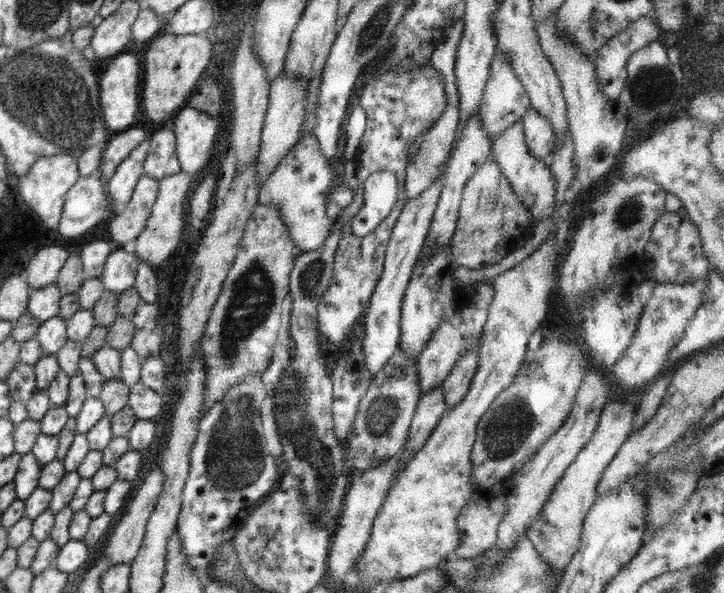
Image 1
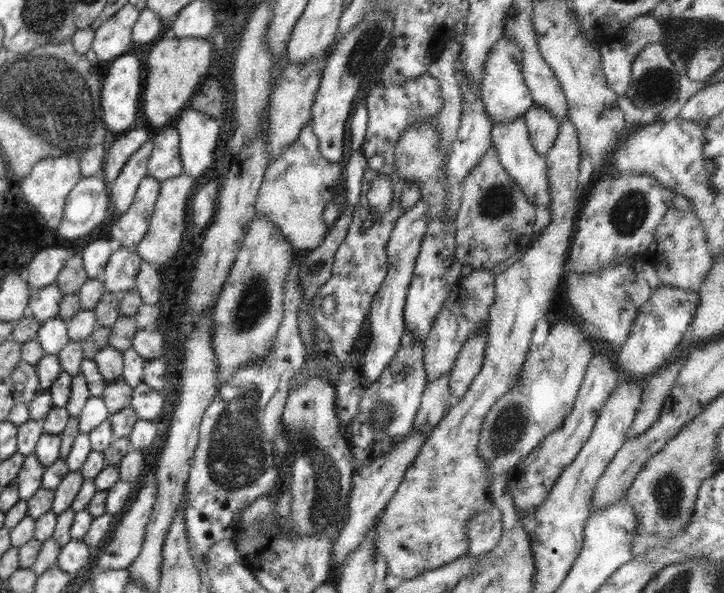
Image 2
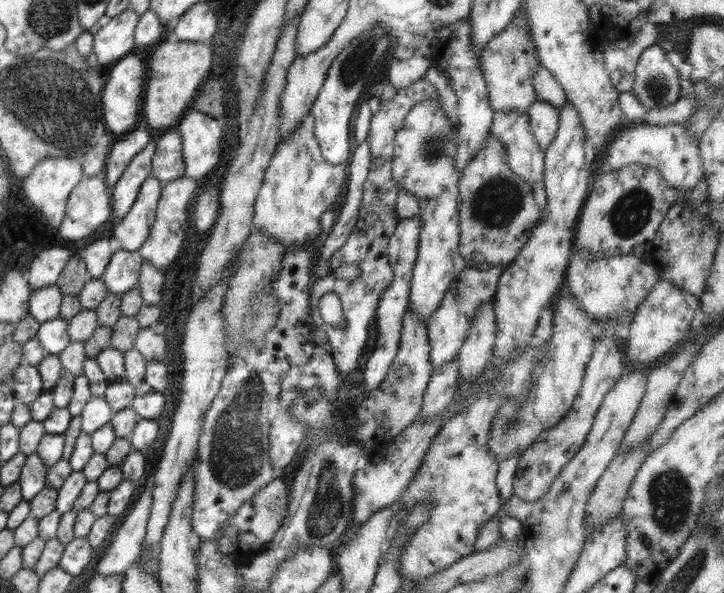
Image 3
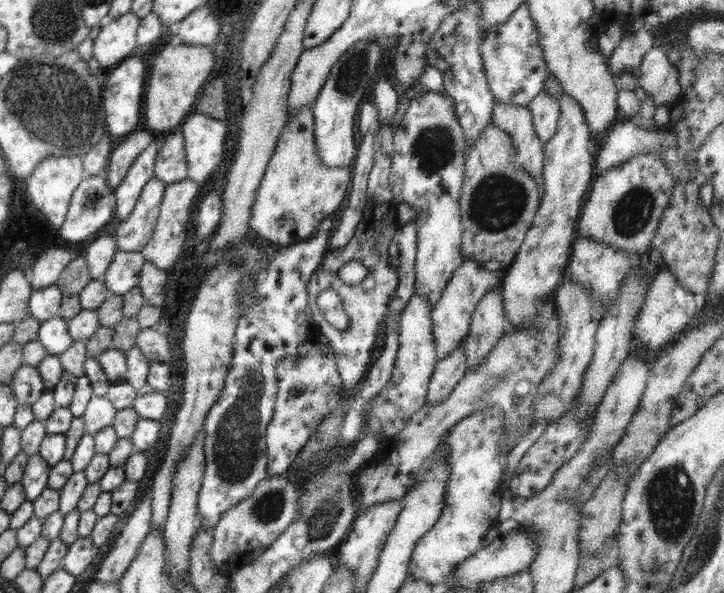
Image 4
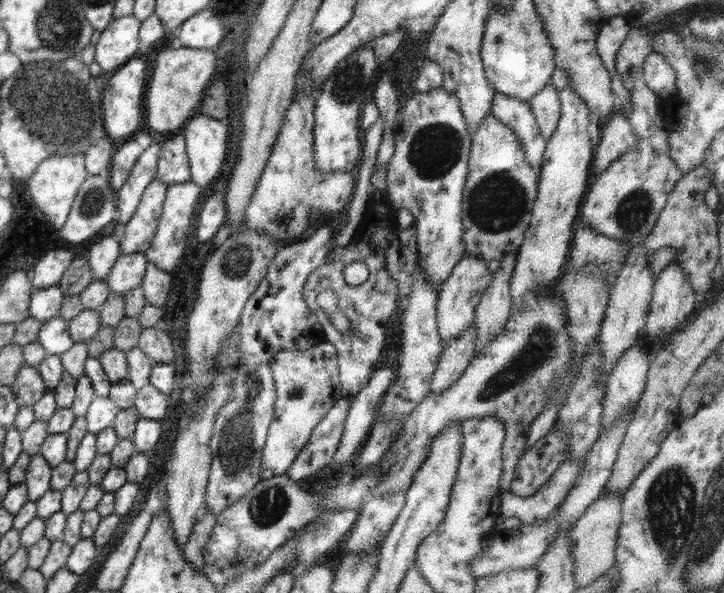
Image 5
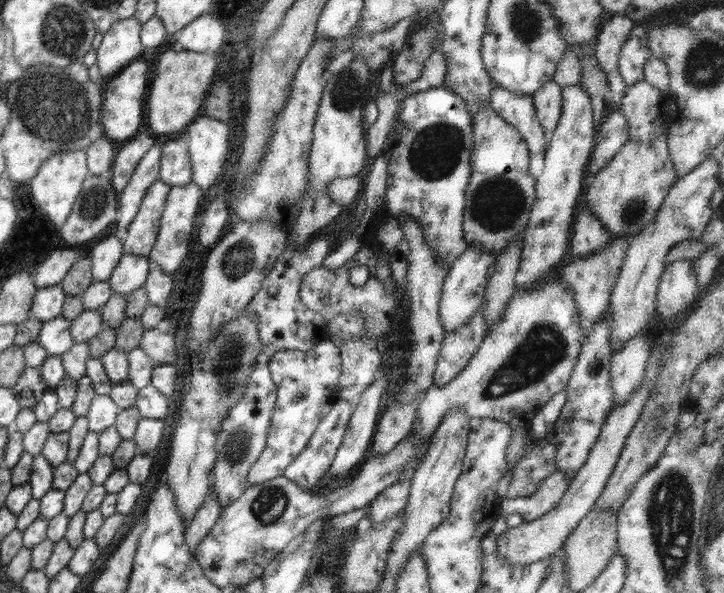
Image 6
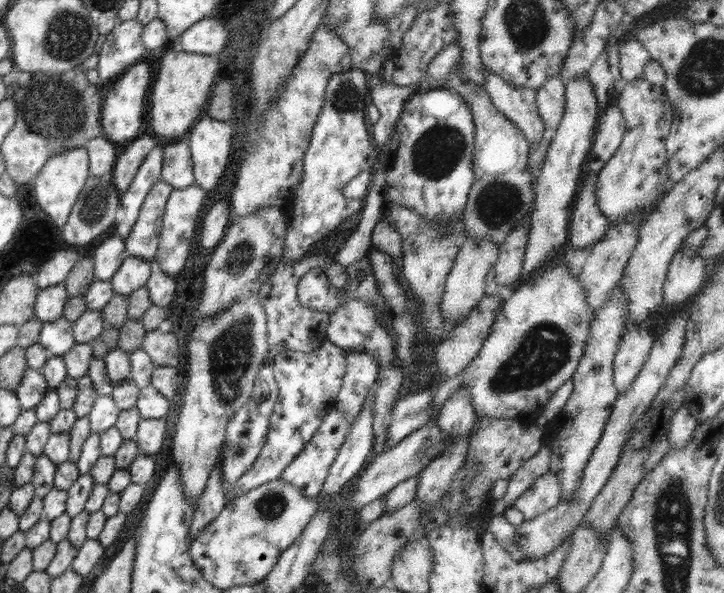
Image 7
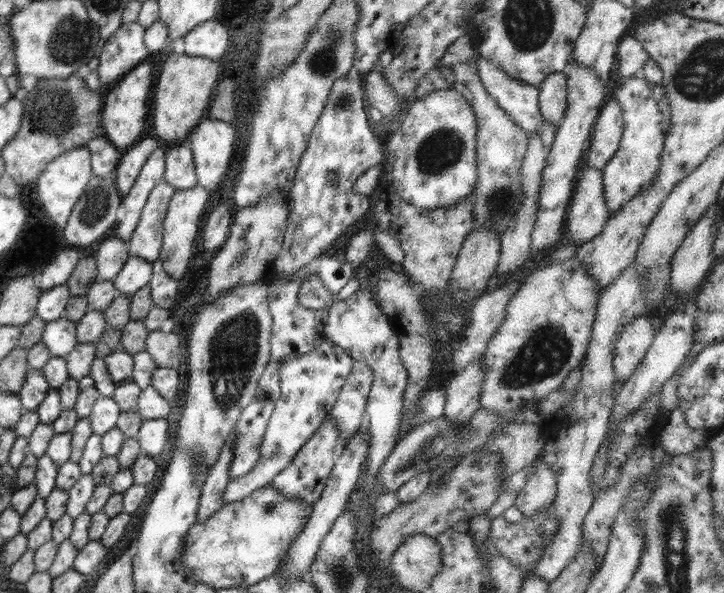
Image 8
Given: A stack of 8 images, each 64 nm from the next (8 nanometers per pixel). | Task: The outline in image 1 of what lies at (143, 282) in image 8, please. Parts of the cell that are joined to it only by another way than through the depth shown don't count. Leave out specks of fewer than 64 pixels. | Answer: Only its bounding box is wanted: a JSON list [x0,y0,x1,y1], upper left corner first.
[100,246,140,294]

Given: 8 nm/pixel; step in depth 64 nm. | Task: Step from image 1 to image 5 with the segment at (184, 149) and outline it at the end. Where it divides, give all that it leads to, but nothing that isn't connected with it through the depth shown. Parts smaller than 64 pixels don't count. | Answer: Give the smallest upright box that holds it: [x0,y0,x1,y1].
[184,113,228,186]

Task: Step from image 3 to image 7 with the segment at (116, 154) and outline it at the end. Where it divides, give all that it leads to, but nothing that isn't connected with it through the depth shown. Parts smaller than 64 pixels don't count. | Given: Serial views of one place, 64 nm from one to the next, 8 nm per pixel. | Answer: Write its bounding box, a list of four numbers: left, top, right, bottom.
[110,136,156,193]

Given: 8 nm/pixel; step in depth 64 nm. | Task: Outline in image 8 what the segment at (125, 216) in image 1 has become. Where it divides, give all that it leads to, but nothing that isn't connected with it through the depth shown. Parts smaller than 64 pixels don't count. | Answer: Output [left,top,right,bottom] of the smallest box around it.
[127,182,176,263]

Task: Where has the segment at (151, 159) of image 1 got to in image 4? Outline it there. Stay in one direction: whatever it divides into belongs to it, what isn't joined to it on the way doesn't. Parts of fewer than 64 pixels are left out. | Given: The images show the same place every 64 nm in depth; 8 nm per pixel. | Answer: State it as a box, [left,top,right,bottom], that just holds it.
[154,134,188,184]

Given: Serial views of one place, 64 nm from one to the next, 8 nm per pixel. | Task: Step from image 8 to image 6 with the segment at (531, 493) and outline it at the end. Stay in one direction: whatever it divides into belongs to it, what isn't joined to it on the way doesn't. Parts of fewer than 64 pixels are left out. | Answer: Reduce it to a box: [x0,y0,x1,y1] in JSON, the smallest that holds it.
[501,470,569,521]

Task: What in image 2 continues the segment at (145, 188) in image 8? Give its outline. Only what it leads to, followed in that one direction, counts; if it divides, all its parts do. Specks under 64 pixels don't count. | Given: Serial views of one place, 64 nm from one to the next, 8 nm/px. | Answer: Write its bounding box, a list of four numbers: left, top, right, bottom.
[109,140,154,214]

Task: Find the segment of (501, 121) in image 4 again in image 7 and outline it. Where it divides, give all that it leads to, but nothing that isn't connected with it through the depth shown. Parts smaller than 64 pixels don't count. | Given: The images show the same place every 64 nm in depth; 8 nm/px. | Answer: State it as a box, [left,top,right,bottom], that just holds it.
[483,67,545,148]

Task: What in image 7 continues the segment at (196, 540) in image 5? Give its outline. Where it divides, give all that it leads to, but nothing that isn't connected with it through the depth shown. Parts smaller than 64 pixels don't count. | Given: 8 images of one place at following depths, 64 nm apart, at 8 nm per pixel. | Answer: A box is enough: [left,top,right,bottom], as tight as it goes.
[188,462,227,540]

